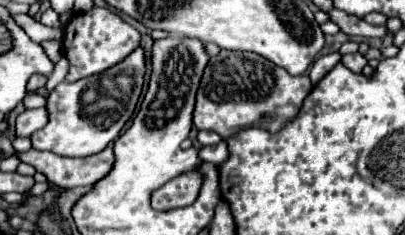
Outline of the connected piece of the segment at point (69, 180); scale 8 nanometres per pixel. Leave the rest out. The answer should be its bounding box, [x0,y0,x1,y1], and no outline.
[16,146,114,188]

